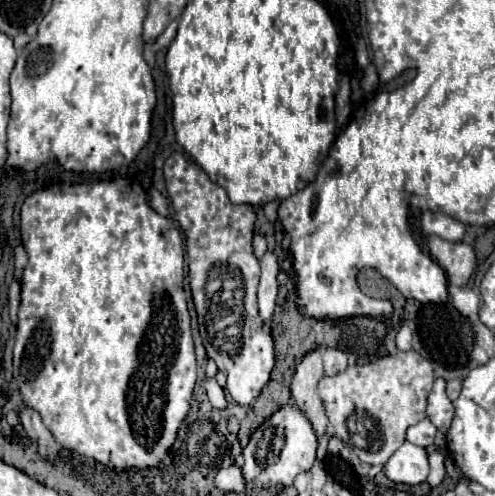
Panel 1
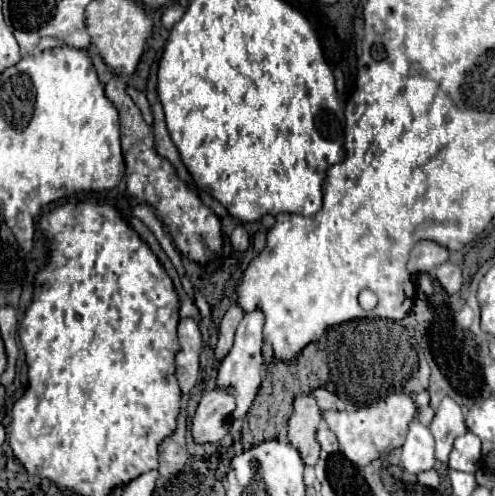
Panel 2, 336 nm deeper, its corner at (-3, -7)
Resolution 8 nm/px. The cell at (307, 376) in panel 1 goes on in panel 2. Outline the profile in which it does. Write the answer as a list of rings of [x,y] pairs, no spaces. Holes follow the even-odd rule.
[[[312,393],[294,399],[294,413],[288,421],[288,439],[300,451],[306,465],[314,465],[320,455],[320,443],[316,441],[320,421],[320,409]]]

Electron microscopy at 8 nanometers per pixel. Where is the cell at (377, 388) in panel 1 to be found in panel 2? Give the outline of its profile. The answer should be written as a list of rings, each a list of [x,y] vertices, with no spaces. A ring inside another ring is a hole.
[[[394,391],[386,395],[384,399],[378,399],[376,403],[354,409],[354,411],[324,411],[322,413],[322,419],[340,441],[340,451],[346,455],[346,459],[350,459],[358,467],[372,463],[374,459],[382,457],[386,451],[402,447],[412,419],[418,419],[422,425],[428,425],[432,417],[434,417],[434,409],[430,405],[416,407],[414,397],[404,391]]]

